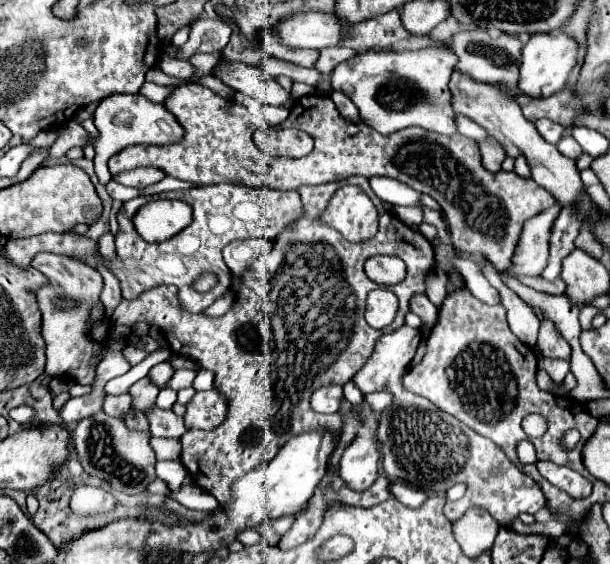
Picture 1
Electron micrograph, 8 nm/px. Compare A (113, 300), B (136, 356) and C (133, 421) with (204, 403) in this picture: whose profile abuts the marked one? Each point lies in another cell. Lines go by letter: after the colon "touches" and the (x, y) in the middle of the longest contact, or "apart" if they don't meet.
A: apart
B: apart
C: apart

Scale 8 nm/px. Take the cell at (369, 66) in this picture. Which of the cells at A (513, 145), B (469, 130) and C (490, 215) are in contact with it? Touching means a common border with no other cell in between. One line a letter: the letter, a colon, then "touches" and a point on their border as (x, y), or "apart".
A: touches (450, 95)
B: touches (454, 123)
C: touches (406, 128)

